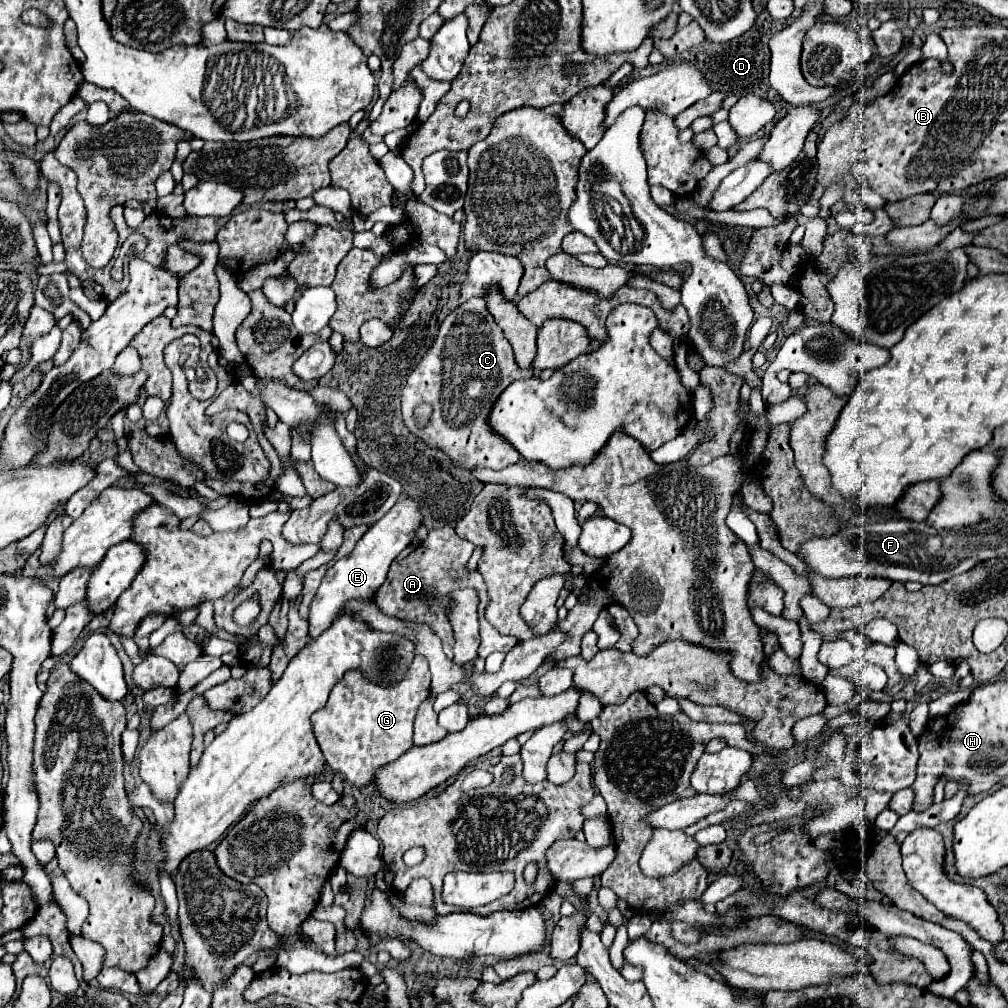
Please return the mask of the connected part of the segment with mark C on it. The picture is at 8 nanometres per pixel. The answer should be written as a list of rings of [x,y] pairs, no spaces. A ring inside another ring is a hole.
[[[470,298],[452,310],[440,324],[434,346],[422,362],[408,376],[402,390],[402,416],[406,428],[418,438],[426,440],[432,448],[444,450],[456,464],[464,468],[492,468],[502,470],[520,462],[520,454],[502,438],[490,434],[486,418],[492,402],[502,390],[520,378],[530,378],[534,370],[522,370],[514,362],[512,346],[504,338],[500,326],[494,322],[482,298]],[[420,404],[432,406],[432,416],[426,426],[418,426],[414,410]]]

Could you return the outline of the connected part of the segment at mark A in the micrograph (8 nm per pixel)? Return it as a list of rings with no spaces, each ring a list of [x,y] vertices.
[[[466,540],[466,546],[456,548],[456,558],[454,558],[454,552],[450,552],[452,546],[448,548],[440,548],[440,552],[432,558],[426,558],[426,554],[422,556],[422,546],[420,546],[420,552],[418,548],[408,556],[404,558],[402,562],[392,562],[392,568],[388,572],[388,578],[386,582],[380,586],[378,590],[378,598],[376,598],[376,604],[380,606],[380,610],[388,616],[396,616],[396,618],[402,618],[402,620],[412,620],[412,622],[418,622],[418,624],[428,624],[436,636],[442,640],[442,648],[444,648],[444,654],[448,660],[452,660],[452,626],[450,626],[450,618],[448,618],[448,606],[450,606],[450,594],[454,590],[460,590],[460,588],[474,588],[478,590],[478,598],[480,598],[480,604],[478,604],[478,620],[480,620],[480,658],[486,658],[488,654],[500,650],[500,652],[510,652],[518,640],[514,636],[502,636],[498,634],[486,620],[484,620],[484,606],[486,606],[486,594],[482,590],[486,590],[486,584],[482,580],[482,574],[472,574],[468,572],[464,566],[468,564],[470,556],[472,556],[472,550],[474,550],[474,544],[470,544]]]

